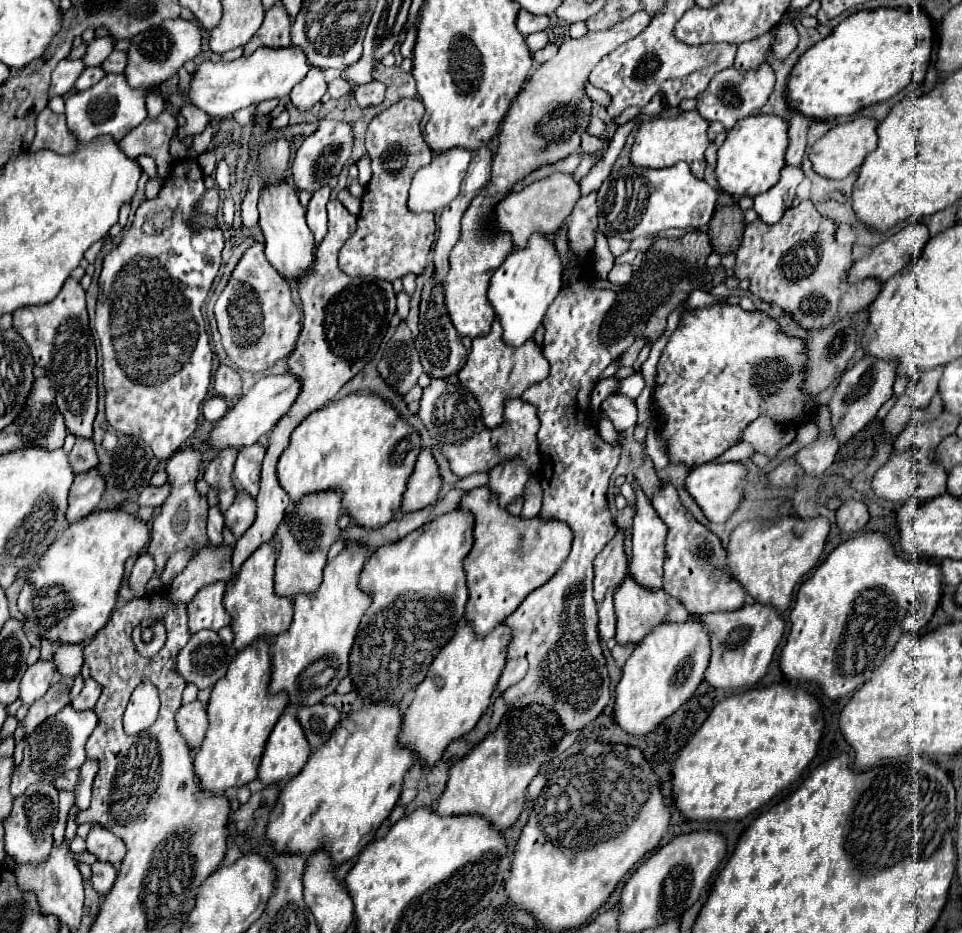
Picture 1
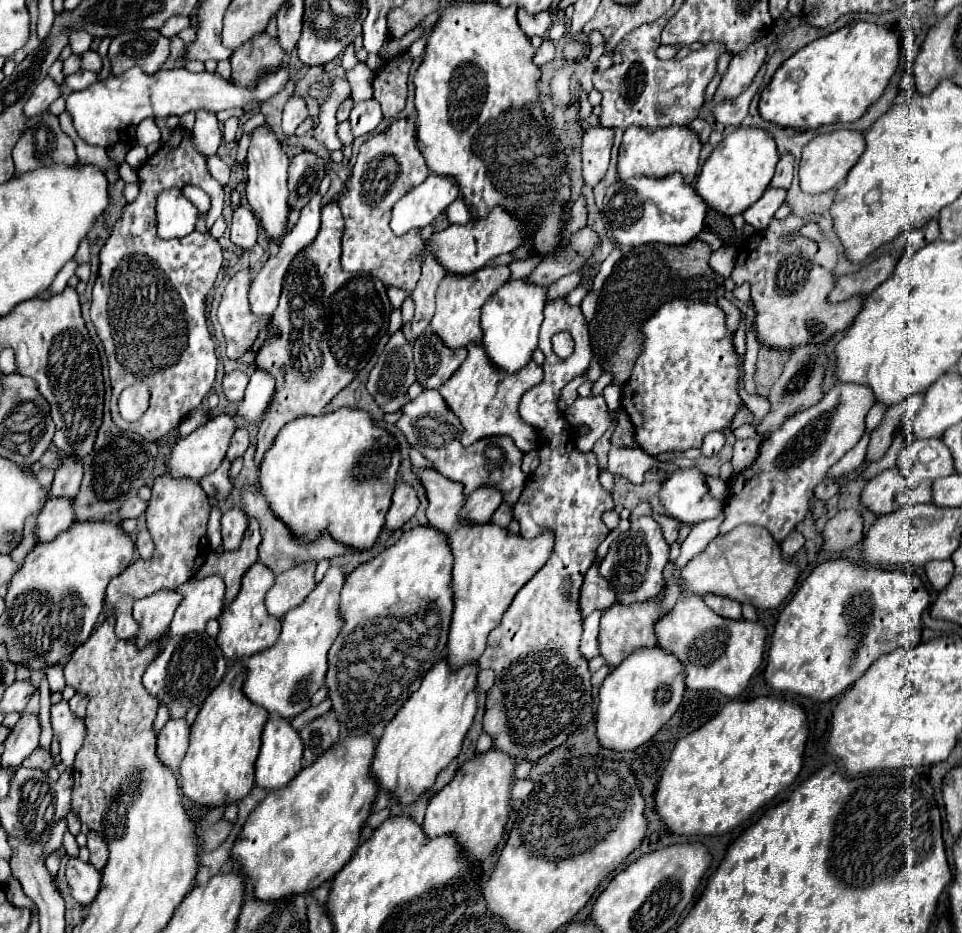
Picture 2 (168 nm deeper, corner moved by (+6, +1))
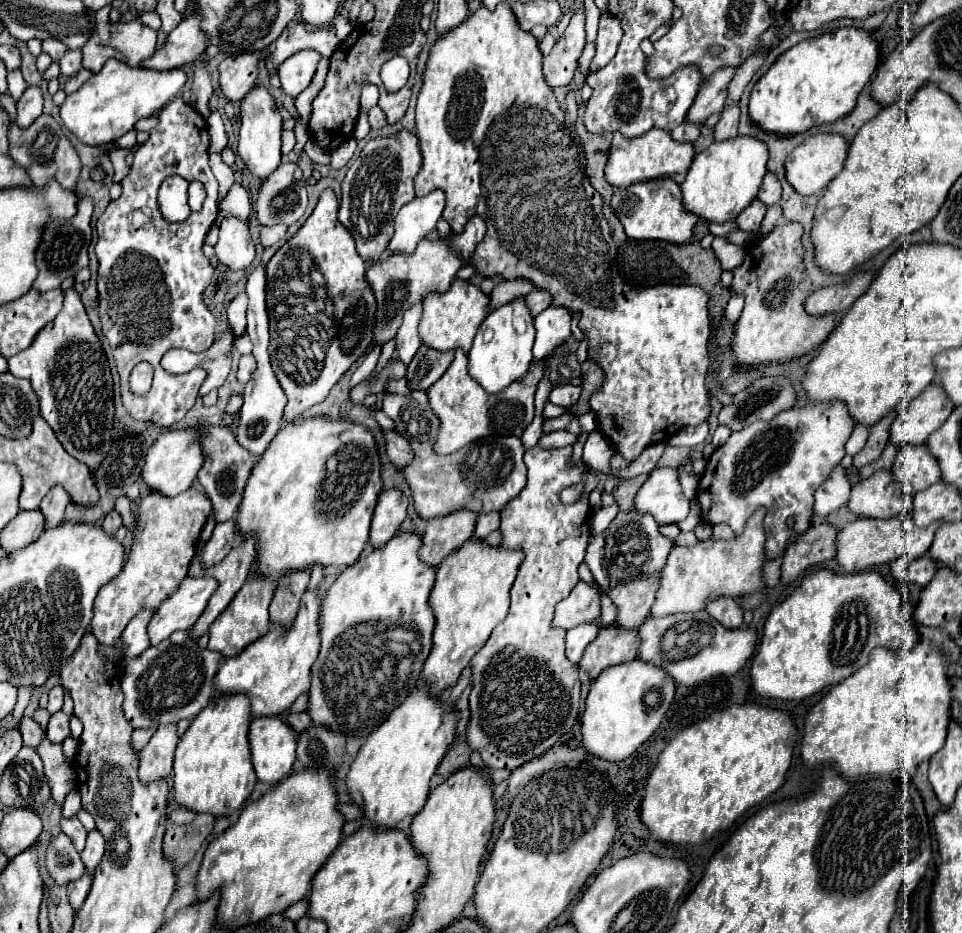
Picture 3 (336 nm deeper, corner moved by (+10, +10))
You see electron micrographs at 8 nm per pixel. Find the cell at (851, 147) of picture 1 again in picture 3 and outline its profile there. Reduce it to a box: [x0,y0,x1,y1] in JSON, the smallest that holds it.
[785,134,847,196]

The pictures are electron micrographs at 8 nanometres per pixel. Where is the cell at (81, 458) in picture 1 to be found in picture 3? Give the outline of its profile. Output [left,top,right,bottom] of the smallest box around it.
[41,488,69,530]

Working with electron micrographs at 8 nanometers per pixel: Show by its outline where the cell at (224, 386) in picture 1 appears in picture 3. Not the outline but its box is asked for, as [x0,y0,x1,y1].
[237,354,257,382]

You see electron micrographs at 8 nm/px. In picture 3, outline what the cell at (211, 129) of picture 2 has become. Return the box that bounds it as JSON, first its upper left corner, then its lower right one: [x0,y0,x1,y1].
[193,64,213,116]

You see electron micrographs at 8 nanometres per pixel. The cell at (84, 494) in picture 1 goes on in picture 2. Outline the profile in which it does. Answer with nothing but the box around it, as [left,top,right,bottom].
[37,497,75,541]

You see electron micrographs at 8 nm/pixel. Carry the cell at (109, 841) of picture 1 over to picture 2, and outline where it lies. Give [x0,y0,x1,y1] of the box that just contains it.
[87,831,109,871]

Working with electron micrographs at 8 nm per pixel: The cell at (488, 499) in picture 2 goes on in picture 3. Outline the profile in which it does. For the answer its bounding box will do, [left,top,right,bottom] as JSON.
[419,510,477,568]

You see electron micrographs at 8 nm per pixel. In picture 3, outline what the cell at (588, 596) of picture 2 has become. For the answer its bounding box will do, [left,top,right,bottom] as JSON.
[553,582,599,630]

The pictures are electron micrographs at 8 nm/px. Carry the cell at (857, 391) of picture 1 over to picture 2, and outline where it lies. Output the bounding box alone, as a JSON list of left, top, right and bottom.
[721,383,875,541]

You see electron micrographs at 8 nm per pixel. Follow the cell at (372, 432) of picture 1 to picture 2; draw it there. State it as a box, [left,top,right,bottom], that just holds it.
[259,407,401,549]

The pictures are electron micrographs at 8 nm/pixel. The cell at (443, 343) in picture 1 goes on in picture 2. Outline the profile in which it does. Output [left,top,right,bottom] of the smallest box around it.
[413,331,467,389]

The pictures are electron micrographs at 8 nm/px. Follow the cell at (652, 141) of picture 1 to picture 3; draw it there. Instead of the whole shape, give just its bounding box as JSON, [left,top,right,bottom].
[605,130,695,188]

